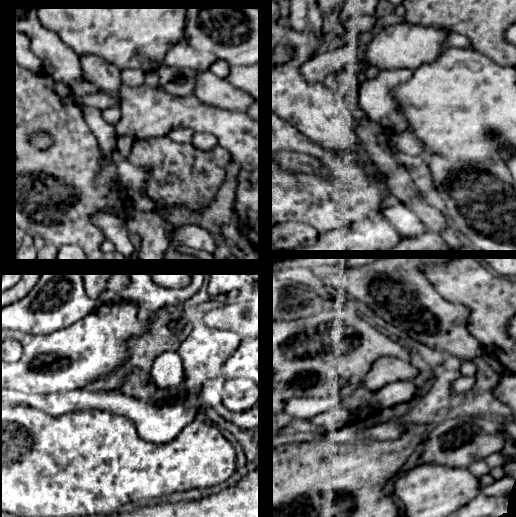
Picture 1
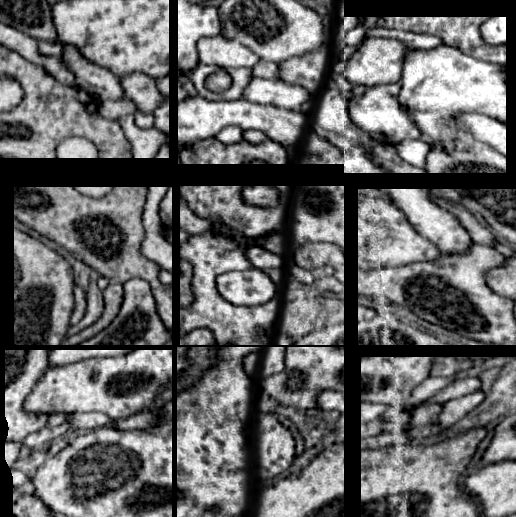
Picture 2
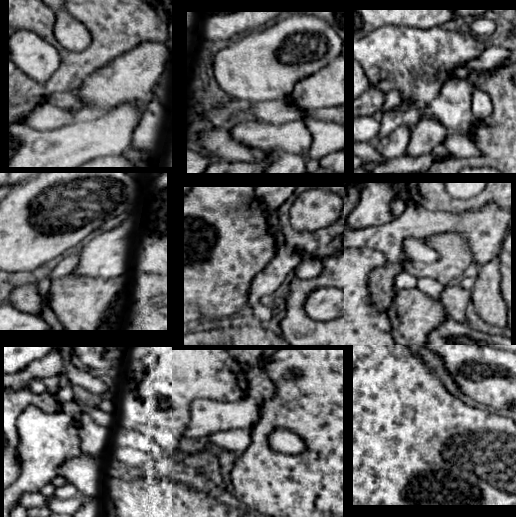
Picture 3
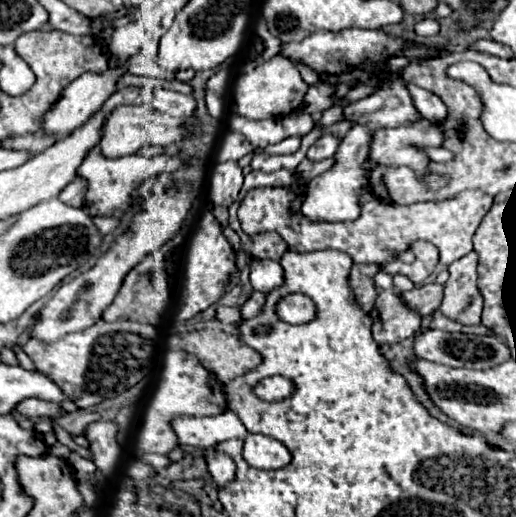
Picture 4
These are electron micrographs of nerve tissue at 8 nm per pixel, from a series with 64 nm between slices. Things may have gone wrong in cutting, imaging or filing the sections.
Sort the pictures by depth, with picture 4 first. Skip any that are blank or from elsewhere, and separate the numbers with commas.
4, 3, 2, 1

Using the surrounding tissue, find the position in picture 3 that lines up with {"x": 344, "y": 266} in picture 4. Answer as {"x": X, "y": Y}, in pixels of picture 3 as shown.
{"x": 374, "y": 265}

